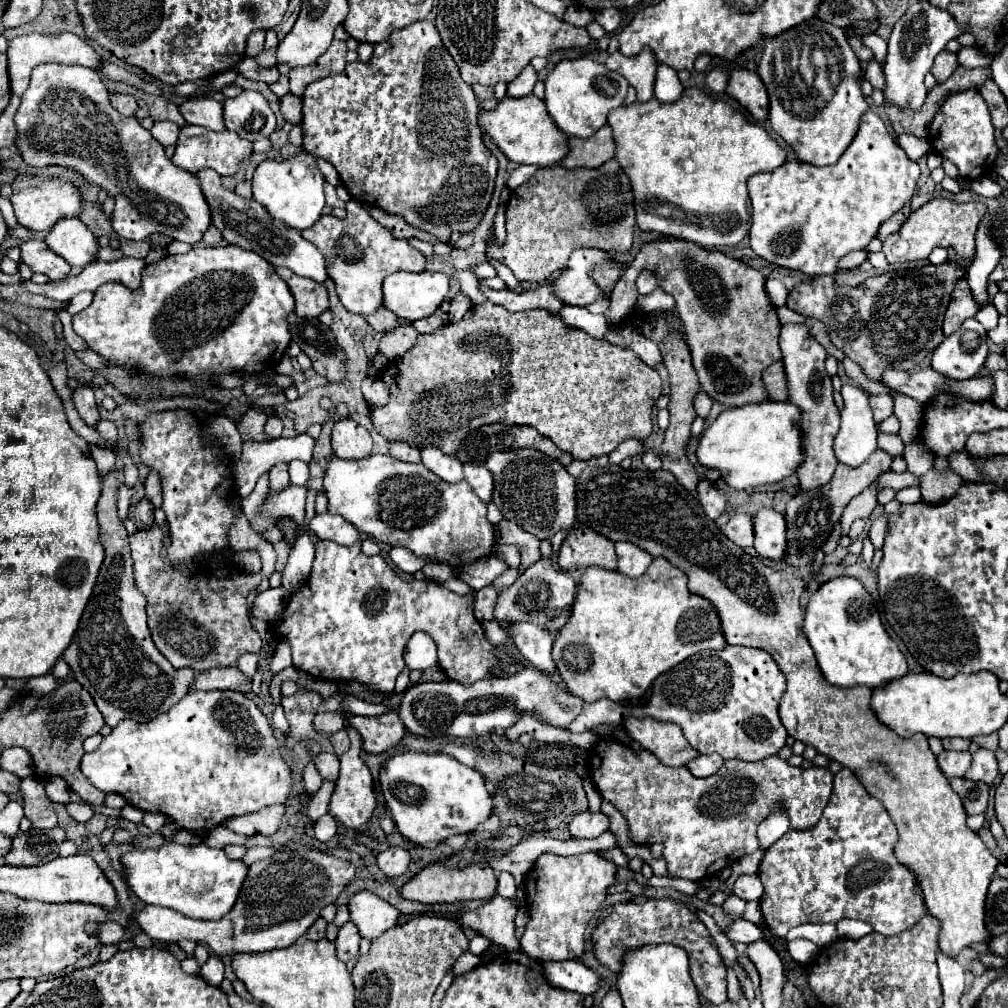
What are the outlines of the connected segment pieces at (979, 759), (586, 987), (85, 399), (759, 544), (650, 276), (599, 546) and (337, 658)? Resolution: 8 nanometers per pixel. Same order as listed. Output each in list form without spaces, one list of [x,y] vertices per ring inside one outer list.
[[[980,748],[976,754],[972,754],[972,766],[968,768],[966,778],[974,782],[992,784],[996,776],[998,776],[998,764],[996,764],[994,752]]]
[[[578,960],[564,962],[544,962],[544,978],[552,982],[552,986],[560,986],[562,990],[572,990],[580,994],[594,994],[600,988],[600,976],[580,964]]]
[[[86,386],[76,388],[72,400],[74,400],[74,406],[76,406],[78,414],[82,416],[82,420],[84,420],[88,426],[94,428],[94,426],[98,424],[98,420],[100,420],[100,414],[98,414],[98,406],[96,406],[92,388],[86,388]]]
[[[762,508],[752,516],[754,550],[762,558],[780,560],[786,552],[786,522],[784,516],[772,508]]]
[[[642,270],[640,274],[638,274],[638,292],[640,294],[650,294],[656,286],[658,286],[658,282],[656,282],[656,274],[652,272],[652,270]]]
[[[586,526],[574,528],[564,538],[558,552],[558,566],[566,572],[586,570],[590,566],[614,570],[616,562],[618,560],[614,552],[614,542]]]
[[[318,542],[316,544],[316,558],[312,564],[312,572],[308,582],[296,590],[286,608],[268,622],[270,630],[274,630],[274,636],[278,640],[286,640],[292,648],[292,664],[308,672],[316,678],[328,678],[328,680],[358,680],[360,684],[368,686],[370,692],[382,692],[392,694],[394,692],[394,680],[396,676],[406,668],[404,664],[404,648],[408,638],[416,630],[428,632],[436,644],[438,644],[438,662],[444,668],[446,676],[450,680],[456,680],[460,684],[474,684],[476,680],[500,676],[500,662],[516,664],[508,656],[508,648],[514,646],[512,636],[508,632],[508,622],[502,622],[500,626],[508,634],[508,646],[494,646],[488,642],[482,624],[474,618],[474,594],[472,596],[458,596],[450,590],[446,590],[442,584],[430,580],[412,580],[406,582],[400,578],[386,560],[376,556],[366,556],[360,550],[360,542],[352,546],[340,546],[336,542]]]

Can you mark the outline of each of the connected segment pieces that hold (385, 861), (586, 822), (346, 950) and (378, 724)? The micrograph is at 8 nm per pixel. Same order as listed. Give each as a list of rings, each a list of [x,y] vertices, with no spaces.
[[[388,848],[386,852],[378,852],[376,858],[380,870],[386,872],[386,876],[390,878],[402,876],[410,864],[410,852],[404,848]]]
[[[580,812],[568,824],[570,838],[598,838],[602,832],[608,830],[608,818],[604,814],[594,812]]]
[[[346,922],[338,930],[338,940],[336,940],[336,956],[342,962],[348,962],[350,958],[358,956],[358,944],[360,944],[360,934],[352,922]]]
[[[390,710],[390,712],[386,712],[382,716],[374,716],[374,718],[350,714],[346,718],[346,722],[348,722],[348,726],[356,728],[358,734],[362,736],[362,750],[372,752],[372,754],[390,750],[406,734],[406,728],[400,722],[398,710]]]

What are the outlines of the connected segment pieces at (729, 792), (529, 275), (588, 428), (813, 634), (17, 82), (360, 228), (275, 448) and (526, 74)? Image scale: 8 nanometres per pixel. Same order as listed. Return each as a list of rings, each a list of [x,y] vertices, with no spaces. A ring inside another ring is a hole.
[[[602,738],[592,748],[592,756],[588,762],[590,778],[596,784],[600,796],[614,804],[618,812],[626,818],[628,836],[636,846],[664,844],[664,860],[668,870],[676,878],[700,880],[722,872],[726,866],[732,866],[738,858],[752,854],[760,848],[757,828],[758,824],[770,814],[770,806],[776,800],[786,804],[790,814],[792,828],[812,828],[822,816],[824,806],[832,794],[832,772],[828,768],[808,768],[802,770],[798,766],[790,766],[786,760],[778,756],[768,756],[760,762],[744,762],[744,760],[726,760],[724,766],[708,778],[694,778],[686,768],[668,768],[652,758],[650,752],[642,750],[634,754],[626,744],[616,738]]]
[[[608,160],[594,170],[540,168],[512,192],[506,208],[506,242],[500,248],[488,248],[490,252],[486,254],[506,264],[518,280],[540,284],[560,274],[576,248],[600,248],[604,252],[630,250],[634,224],[630,182],[616,160]]]
[[[492,302],[472,306],[460,322],[444,324],[442,328],[434,330],[434,334],[418,336],[416,346],[410,352],[406,352],[402,358],[394,360],[394,362],[388,362],[388,366],[380,372],[380,378],[390,388],[390,400],[388,400],[386,406],[372,406],[370,408],[370,420],[372,420],[372,426],[376,428],[376,432],[380,436],[384,436],[388,442],[404,442],[404,444],[416,446],[416,448],[436,446],[436,448],[444,450],[444,454],[448,454],[448,456],[454,456],[454,452],[458,450],[464,436],[470,434],[472,430],[476,430],[484,424],[504,422],[504,424],[526,424],[526,426],[536,428],[542,436],[550,438],[560,450],[568,452],[572,458],[578,458],[578,460],[598,458],[602,454],[610,454],[620,442],[624,442],[628,438],[646,440],[652,434],[652,408],[654,408],[654,402],[662,394],[662,382],[660,382],[658,372],[652,370],[650,366],[646,366],[632,350],[624,350],[616,344],[610,344],[606,338],[592,338],[592,336],[584,334],[584,330],[568,328],[568,326],[564,326],[564,322],[558,314],[552,314],[548,310],[508,312],[506,308],[496,306]]]
[[[838,576],[824,582],[810,596],[804,610],[802,632],[816,654],[822,676],[830,684],[864,684],[868,688],[880,688],[884,682],[900,678],[908,672],[906,658],[896,642],[886,634],[880,614],[872,604],[872,596],[856,578]]]
[[[64,32],[64,34],[58,34],[58,36],[42,36],[42,34],[18,36],[18,38],[10,40],[10,46],[8,46],[8,74],[10,74],[12,92],[22,96],[24,90],[28,88],[30,72],[34,70],[34,66],[44,64],[44,62],[78,64],[78,66],[88,66],[88,68],[100,70],[104,58],[86,40],[82,40],[82,38],[78,38],[76,34],[70,34],[70,32]]]
[[[356,200],[346,204],[346,212],[348,216],[344,220],[338,220],[332,214],[322,216],[312,228],[306,228],[300,234],[324,254],[328,276],[334,280],[344,308],[354,314],[372,314],[382,306],[382,280],[398,270],[426,270],[426,258],[406,240],[396,240],[392,232],[380,226]]]
[[[300,434],[294,438],[276,438],[270,442],[244,442],[240,460],[232,466],[234,486],[240,498],[246,498],[258,478],[266,474],[278,462],[292,462],[299,459],[312,460],[314,438],[310,434]]]
[[[526,66],[518,78],[514,78],[510,84],[508,84],[508,96],[512,98],[522,98],[522,96],[528,96],[532,94],[532,88],[534,84],[538,82],[538,72],[534,70],[534,66]]]

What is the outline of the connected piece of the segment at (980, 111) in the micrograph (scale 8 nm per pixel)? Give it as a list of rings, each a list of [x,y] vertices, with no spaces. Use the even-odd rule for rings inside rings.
[[[964,90],[950,94],[930,126],[930,138],[938,154],[954,162],[966,180],[976,180],[992,172],[998,148],[994,146],[994,126],[990,112],[978,90]]]

